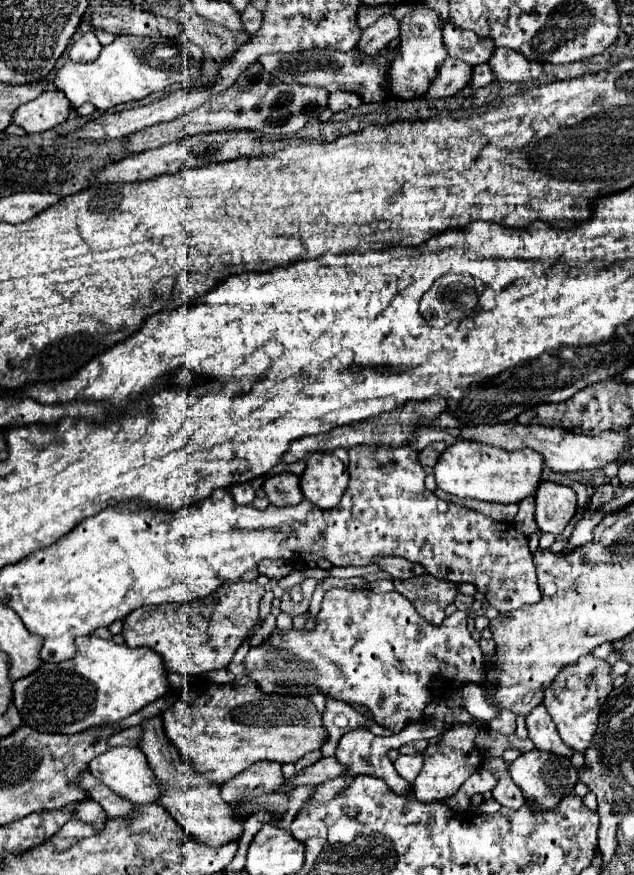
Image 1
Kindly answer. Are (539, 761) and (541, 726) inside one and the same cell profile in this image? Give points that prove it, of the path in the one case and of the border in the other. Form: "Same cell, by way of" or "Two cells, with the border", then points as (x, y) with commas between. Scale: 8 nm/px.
Two cells, with the border (535, 748), (537, 748), (537, 750), (540, 751), (552, 752), (556, 755), (570, 757)

